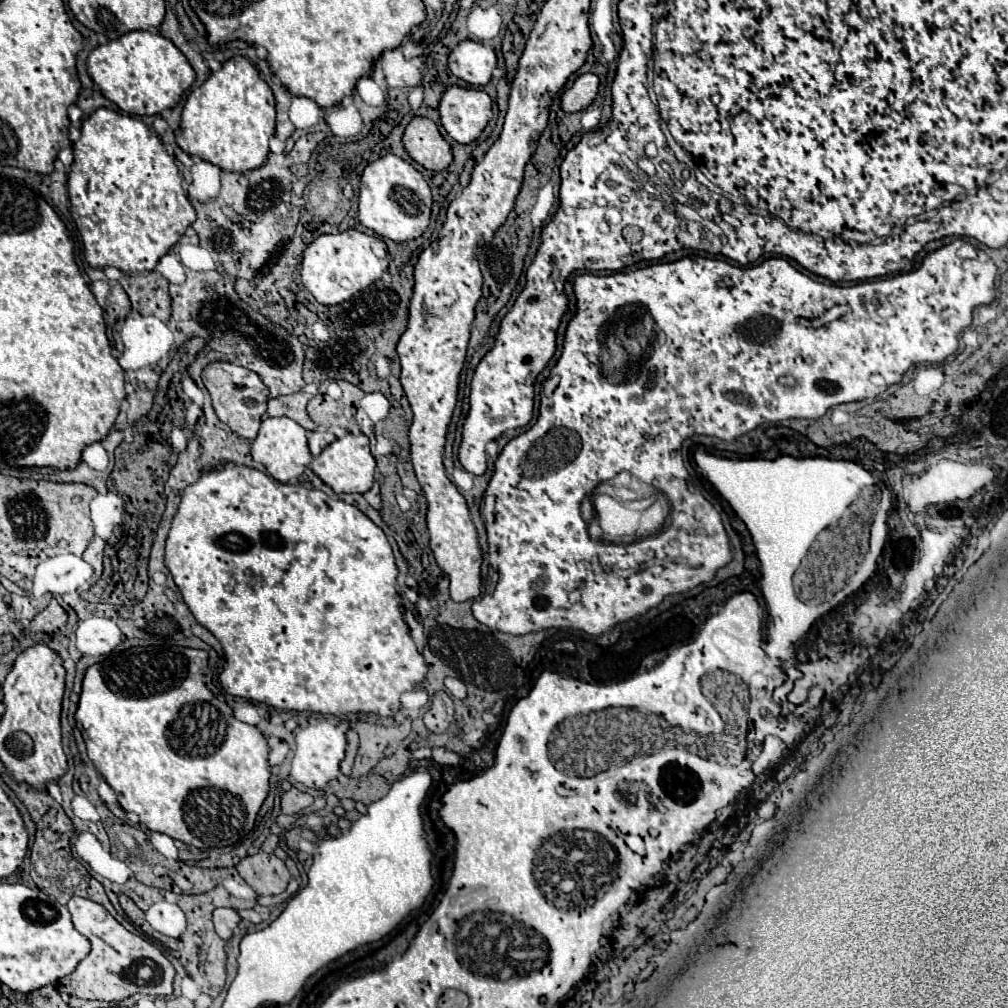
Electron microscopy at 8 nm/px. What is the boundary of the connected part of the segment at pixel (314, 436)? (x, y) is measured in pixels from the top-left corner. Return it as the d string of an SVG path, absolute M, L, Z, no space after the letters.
M317 429L317 431L311 431L309 433L309 449L313 453L313 457L317 457L329 443L333 443L337 437L329 431L323 431L323 429Z

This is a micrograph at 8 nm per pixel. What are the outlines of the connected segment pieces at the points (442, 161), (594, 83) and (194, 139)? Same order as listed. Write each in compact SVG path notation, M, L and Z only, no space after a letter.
M413 117L403 133L403 145L409 157L431 171L443 171L453 161L449 143L441 137L437 125L427 117Z
M585 73L579 75L573 83L571 89L567 89L561 97L561 107L567 113L577 113L583 111L591 105L591 101L597 97L597 89L599 89L599 77L593 73Z
M241 55L223 63L217 73L193 89L185 101L181 127L175 131L177 145L223 171L257 169L267 161L269 139L275 135L275 97L271 87L259 77L257 67Z

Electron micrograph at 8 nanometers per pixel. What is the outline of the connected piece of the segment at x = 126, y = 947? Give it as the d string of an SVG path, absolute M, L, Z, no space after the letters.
M71 897L67 907L73 915L75 929L91 941L91 953L73 973L65 975L57 983L59 993L73 995L79 999L99 999L111 1003L119 1003L135 993L163 997L173 995L175 967L159 947L155 947L141 935L129 933L103 905L91 899Z

